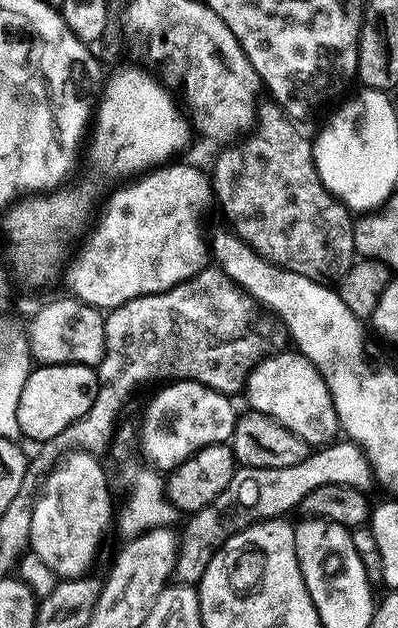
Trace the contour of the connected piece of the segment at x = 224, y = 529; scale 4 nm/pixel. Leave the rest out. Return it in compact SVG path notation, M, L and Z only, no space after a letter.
M338 439L329 445L315 448L310 456L306 457L296 467L238 467L232 475L232 483L226 488L214 504L204 507L199 513L193 514L186 525L186 530L181 530L180 544L178 546L178 562L174 568L174 577L181 584L194 585L206 574L208 563L217 552L219 546L241 529L247 529L249 525L257 521L264 521L270 518L285 518L290 515L293 509L301 506L302 500L312 491L316 491L325 485L343 485L349 489L359 491L370 491L375 488L376 480L374 471L370 466L364 451L355 441L349 439Z

